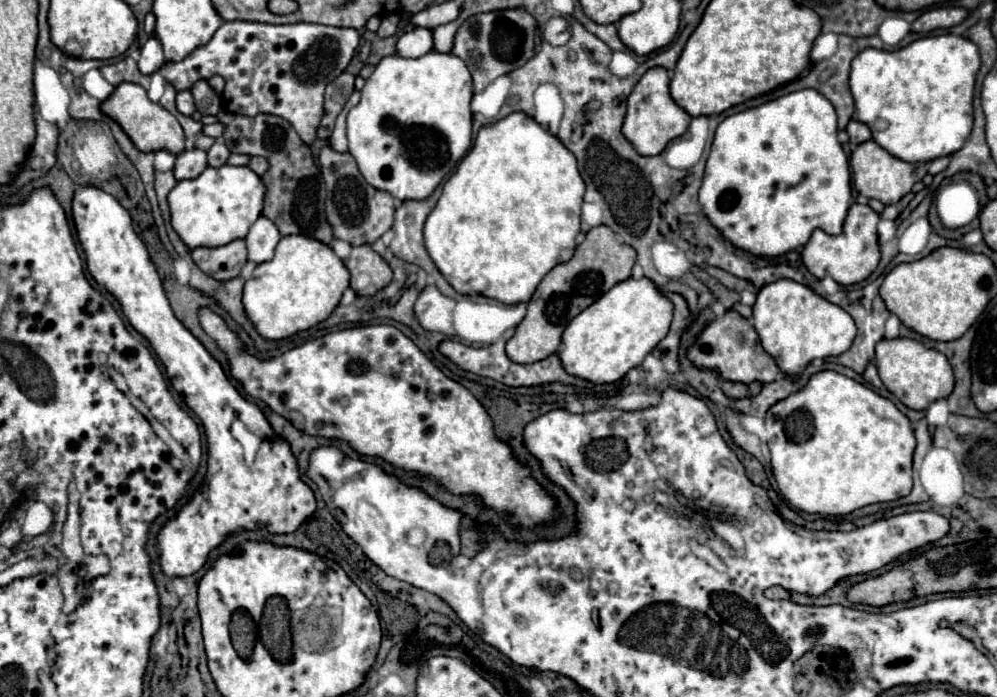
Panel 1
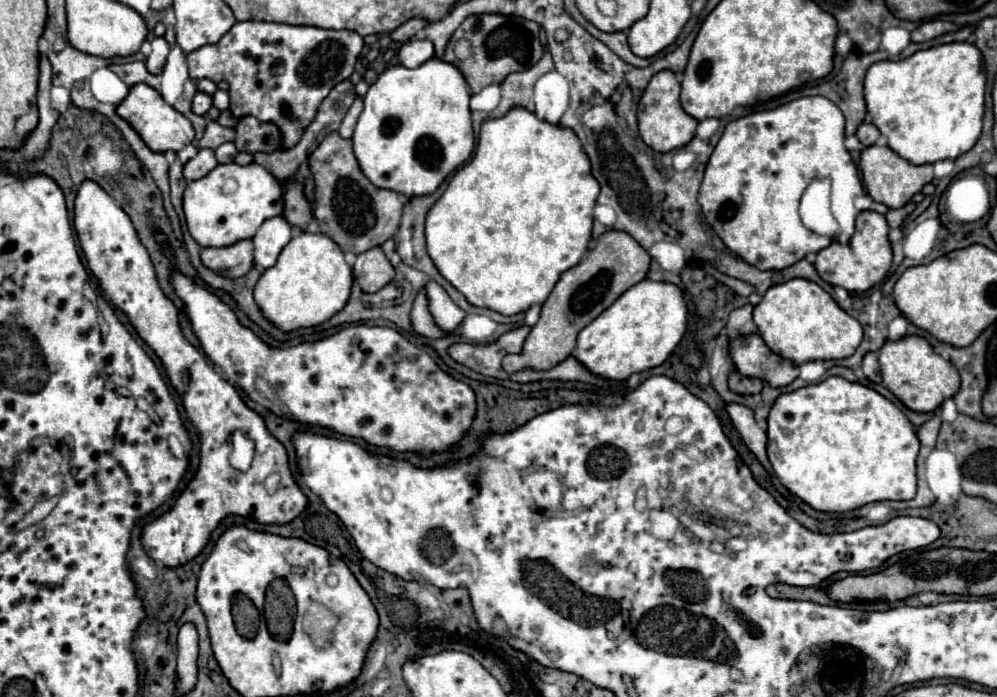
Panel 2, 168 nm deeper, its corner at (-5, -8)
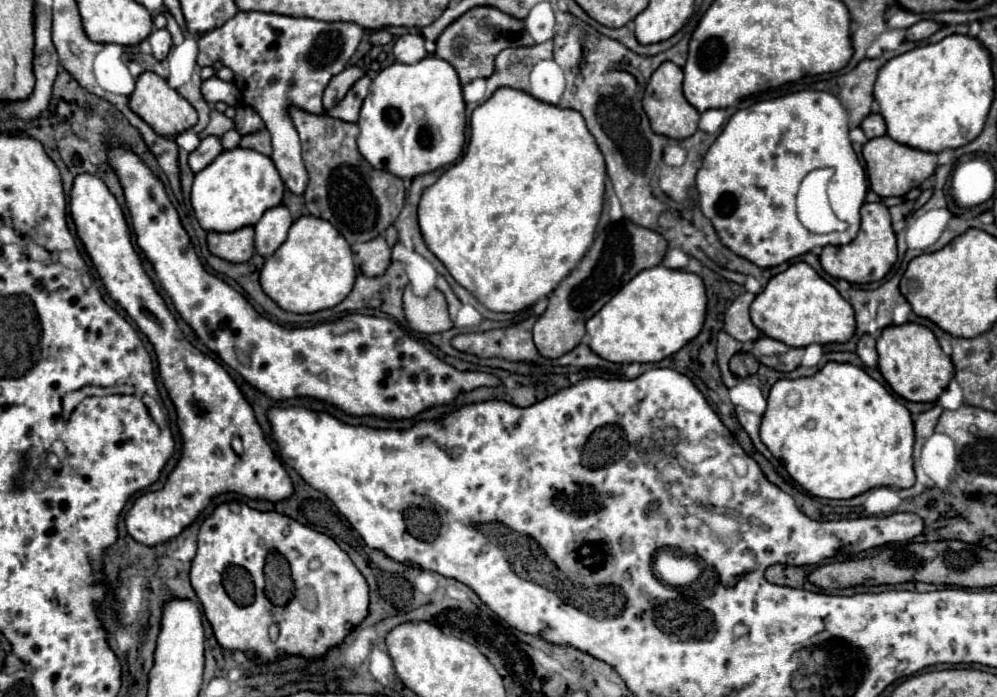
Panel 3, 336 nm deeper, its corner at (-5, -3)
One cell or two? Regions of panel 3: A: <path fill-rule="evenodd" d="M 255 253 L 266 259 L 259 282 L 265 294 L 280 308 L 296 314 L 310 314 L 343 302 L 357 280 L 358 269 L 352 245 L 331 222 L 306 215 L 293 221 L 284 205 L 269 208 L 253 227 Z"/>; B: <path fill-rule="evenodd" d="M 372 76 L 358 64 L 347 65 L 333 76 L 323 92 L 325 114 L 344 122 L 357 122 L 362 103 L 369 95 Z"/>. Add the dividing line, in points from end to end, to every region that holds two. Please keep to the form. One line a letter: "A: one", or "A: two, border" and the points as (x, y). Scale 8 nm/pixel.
A: two, border (293, 221), (285, 239), (266, 259)
B: two, border (367, 73), (362, 75), (347, 90), (340, 101), (325, 111)

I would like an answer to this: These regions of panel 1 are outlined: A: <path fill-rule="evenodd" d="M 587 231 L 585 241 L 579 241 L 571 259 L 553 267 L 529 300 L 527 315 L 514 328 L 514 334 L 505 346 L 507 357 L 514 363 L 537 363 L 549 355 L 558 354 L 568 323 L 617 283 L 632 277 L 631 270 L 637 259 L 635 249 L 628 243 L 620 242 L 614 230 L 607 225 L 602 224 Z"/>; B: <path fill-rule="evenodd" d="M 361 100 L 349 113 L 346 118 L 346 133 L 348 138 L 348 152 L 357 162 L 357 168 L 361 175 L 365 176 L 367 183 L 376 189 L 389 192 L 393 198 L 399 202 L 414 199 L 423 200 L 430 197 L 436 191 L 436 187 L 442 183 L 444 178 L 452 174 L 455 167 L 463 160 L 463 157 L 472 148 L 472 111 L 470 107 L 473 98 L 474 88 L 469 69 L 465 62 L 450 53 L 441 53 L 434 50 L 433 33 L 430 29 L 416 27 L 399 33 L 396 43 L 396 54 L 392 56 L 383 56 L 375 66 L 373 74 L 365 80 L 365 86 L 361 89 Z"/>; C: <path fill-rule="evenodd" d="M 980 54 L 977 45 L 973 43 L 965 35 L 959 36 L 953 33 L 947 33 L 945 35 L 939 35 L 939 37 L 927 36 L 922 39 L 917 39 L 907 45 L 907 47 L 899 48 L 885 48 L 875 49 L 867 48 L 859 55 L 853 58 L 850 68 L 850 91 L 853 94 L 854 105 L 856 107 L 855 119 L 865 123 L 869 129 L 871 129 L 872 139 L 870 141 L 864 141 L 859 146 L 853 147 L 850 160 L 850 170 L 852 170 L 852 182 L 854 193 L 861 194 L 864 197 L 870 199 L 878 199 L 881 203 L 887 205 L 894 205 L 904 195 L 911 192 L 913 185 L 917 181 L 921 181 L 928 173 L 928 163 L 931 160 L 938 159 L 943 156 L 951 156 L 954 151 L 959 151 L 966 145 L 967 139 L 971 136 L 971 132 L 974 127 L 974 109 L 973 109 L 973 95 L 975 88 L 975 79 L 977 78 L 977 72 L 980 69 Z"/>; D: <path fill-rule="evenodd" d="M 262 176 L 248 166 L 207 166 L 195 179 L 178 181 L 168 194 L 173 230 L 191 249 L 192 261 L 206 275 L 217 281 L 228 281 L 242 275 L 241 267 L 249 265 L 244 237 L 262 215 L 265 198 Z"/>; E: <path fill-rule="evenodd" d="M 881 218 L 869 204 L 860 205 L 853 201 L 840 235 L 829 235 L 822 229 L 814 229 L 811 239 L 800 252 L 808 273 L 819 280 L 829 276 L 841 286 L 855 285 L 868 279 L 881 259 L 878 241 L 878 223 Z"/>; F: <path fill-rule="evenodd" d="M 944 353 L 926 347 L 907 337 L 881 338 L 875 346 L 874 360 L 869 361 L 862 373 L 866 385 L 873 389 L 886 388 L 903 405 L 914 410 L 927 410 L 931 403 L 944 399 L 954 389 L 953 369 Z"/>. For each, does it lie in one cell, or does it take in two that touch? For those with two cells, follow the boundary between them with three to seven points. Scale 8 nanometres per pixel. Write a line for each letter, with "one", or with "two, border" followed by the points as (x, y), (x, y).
A: one
B: two, border (433, 50), (431, 49), (416, 58), (396, 54)
C: two, border (872, 140), (898, 158), (908, 162), (922, 160), (927, 163)
D: two, border (243, 239), (235, 238), (219, 246), (197, 246), (192, 250)
E: one
F: two, border (874, 360), (878, 377), (884, 387)

